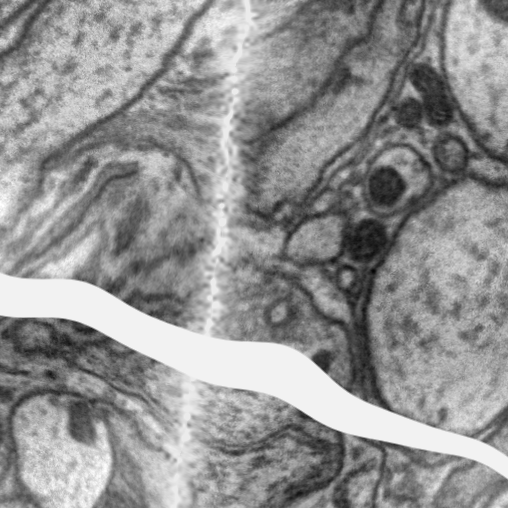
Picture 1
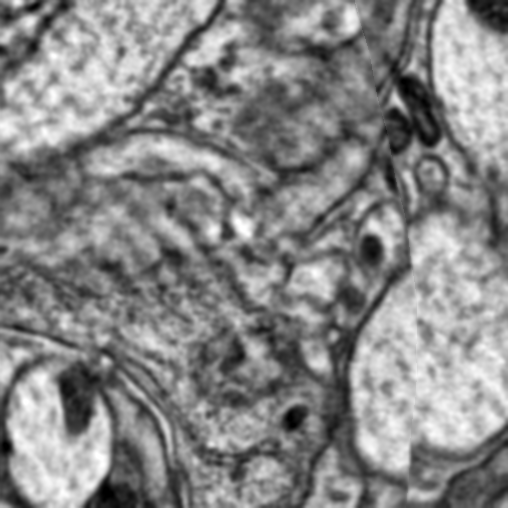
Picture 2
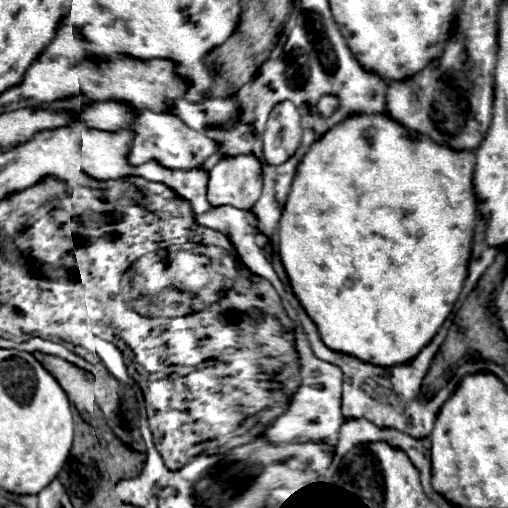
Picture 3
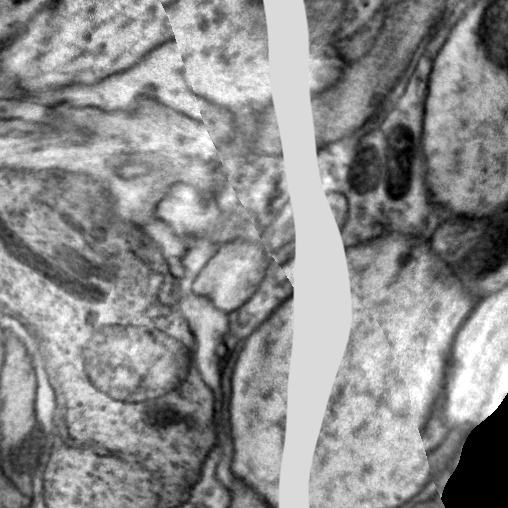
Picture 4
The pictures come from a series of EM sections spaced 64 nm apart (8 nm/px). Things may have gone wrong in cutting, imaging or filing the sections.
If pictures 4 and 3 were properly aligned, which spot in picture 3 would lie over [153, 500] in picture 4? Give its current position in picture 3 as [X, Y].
[267, 395]

